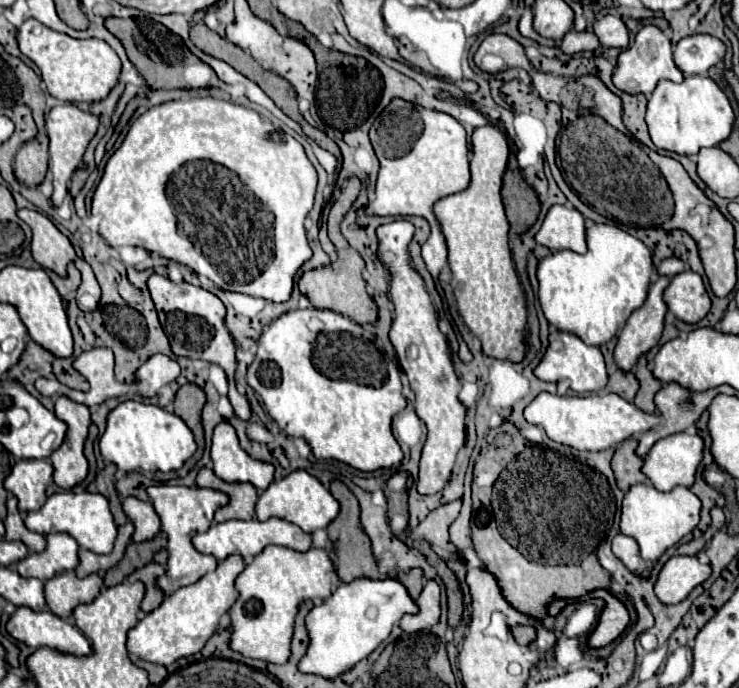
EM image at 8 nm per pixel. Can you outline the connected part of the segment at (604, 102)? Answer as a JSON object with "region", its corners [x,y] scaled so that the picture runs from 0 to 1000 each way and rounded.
{"region":[[[797,109],[797,121],[805,121],[805,124],[800,124],[800,126],[805,126],[805,132],[808,132],[808,167],[816,170],[816,173],[819,173],[827,185],[832,185],[835,190],[848,193],[848,188],[846,188],[846,182],[843,182],[843,176],[840,176],[843,147],[840,147],[832,135],[827,135],[827,132],[816,124],[816,118],[813,118],[811,112],[800,112],[800,109]]]}

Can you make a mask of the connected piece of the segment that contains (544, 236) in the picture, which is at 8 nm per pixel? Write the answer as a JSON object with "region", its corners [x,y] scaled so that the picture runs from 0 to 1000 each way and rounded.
{"region":[[[748,298],[724,342],[729,356],[743,359],[746,365],[773,362],[778,368],[792,368],[792,315],[778,301]]]}

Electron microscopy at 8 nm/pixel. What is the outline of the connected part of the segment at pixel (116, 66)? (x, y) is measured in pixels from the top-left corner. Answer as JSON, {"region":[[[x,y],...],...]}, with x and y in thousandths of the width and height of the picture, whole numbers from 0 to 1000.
{"region":[[[37,28],[26,42],[23,60],[28,77],[37,80],[53,97],[64,132],[80,147],[91,147],[91,150],[137,147],[158,124],[164,106],[164,86],[137,57],[115,57],[115,60],[99,57],[88,48],[61,39],[50,28]]]}

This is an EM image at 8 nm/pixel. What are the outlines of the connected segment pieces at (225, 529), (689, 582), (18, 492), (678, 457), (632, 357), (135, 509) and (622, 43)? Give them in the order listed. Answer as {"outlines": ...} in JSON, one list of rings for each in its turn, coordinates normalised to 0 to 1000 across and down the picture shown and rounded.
{"outlines":[[[[361,754],[361,757],[304,757],[304,760],[288,760],[283,766],[283,772],[269,775],[261,781],[261,792],[269,804],[275,807],[288,807],[296,815],[313,810],[313,807],[326,807],[332,815],[337,815],[340,810],[350,807],[361,792],[380,792],[380,795],[391,795],[399,801],[418,801],[421,798],[421,778],[407,772],[402,763],[383,757],[383,754]]],[[[913,807],[894,827],[886,847],[886,865],[900,879],[922,876],[943,850],[954,847],[959,836],[962,836],[962,821],[946,818],[943,810]]],[[[61,667],[23,670],[7,696],[4,708],[26,725],[26,743],[39,746],[58,737],[64,719],[61,711],[69,699],[72,679]]],[[[924,626],[892,638],[881,650],[870,676],[870,688],[892,714],[908,714],[913,705],[935,708],[949,667],[951,638]]],[[[892,403],[876,429],[870,446],[857,452],[848,464],[843,481],[835,490],[835,501],[829,510],[832,528],[843,542],[851,542],[867,516],[873,516],[897,484],[897,461],[903,455],[903,443],[897,438],[897,423],[905,414],[905,403]]],[[[172,722],[166,731],[166,743],[183,763],[180,786],[191,789],[191,786],[207,783],[215,775],[218,769],[215,749],[210,749],[210,740],[204,737],[204,731],[196,731],[185,722]]],[[[819,22],[802,33],[802,45],[811,54],[816,71],[835,70],[844,73],[851,65],[851,45],[838,25]]]]}

